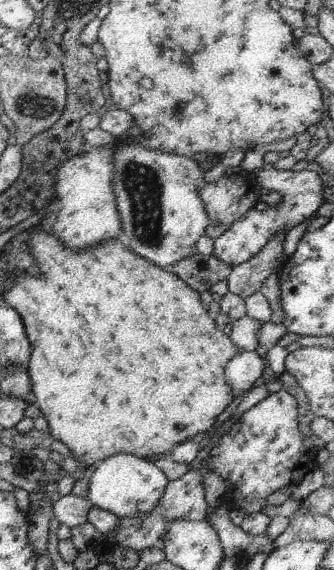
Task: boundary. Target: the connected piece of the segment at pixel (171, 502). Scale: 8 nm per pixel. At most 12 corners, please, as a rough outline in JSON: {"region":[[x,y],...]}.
{"region":[[201,476],[167,481],[154,507],[118,518],[106,542],[162,550],[168,524],[207,519]]}

